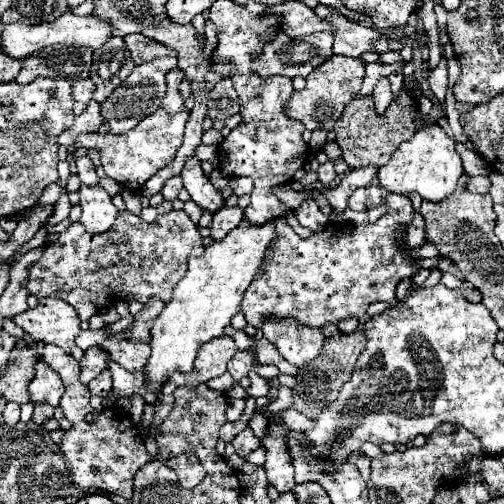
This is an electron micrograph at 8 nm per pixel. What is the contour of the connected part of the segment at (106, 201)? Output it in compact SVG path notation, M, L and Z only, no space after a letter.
M81 186L79 190L81 196L81 222L91 234L101 234L107 232L113 226L113 220L117 216L117 208L111 202L111 196L99 186Z

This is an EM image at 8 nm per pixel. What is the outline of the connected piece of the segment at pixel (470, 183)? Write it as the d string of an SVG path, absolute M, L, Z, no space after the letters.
M475 176L475 178L467 180L465 188L469 188L469 192L473 192L473 194L485 194L485 192L489 192L491 182L487 176Z

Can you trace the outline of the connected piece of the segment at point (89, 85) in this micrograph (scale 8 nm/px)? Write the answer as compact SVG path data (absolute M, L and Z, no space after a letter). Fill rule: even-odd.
M75 80L73 82L73 98L75 100L89 104L93 98L93 92L95 92L95 84L91 80Z

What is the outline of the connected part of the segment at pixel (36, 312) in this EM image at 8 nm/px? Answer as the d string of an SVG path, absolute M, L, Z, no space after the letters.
M41 298L35 308L29 308L13 318L33 340L61 346L69 352L79 336L79 316L71 304L59 298Z

